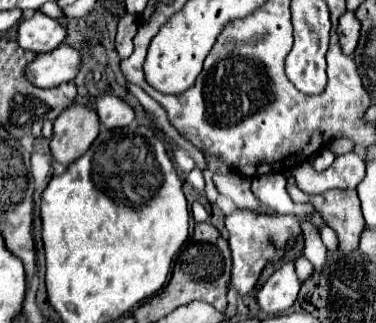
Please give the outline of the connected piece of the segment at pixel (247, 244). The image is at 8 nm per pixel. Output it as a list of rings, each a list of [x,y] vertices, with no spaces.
[[[236,210],[226,216],[226,230],[230,232],[228,242],[232,250],[232,276],[228,286],[234,288],[238,296],[246,296],[256,286],[266,262],[274,254],[286,254],[302,234],[296,216],[256,214],[250,210]]]

